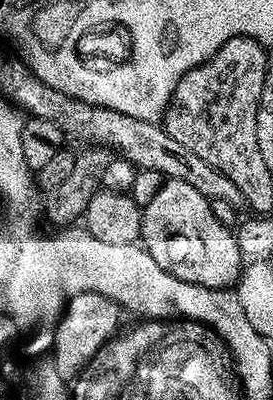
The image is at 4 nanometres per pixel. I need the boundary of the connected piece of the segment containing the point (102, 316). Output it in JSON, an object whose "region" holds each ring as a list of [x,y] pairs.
{"region":[[[85,291],[66,302],[65,311],[59,317],[54,329],[52,358],[58,375],[67,383],[72,383],[91,361],[99,347],[115,336],[119,330],[121,306],[113,299],[98,292]]]}

